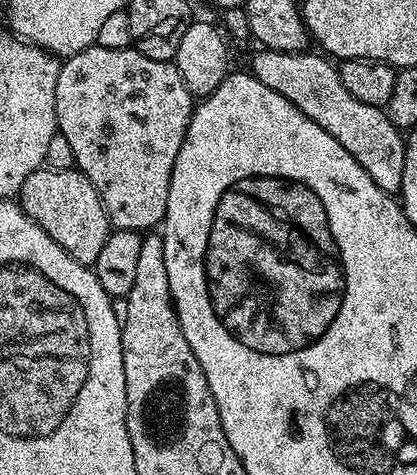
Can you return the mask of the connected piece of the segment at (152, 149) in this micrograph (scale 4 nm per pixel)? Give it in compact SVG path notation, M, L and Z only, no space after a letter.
M95 44L84 48L83 51L76 52L75 55L67 57L62 62L60 76L56 80L58 133L62 134L64 140L68 140L69 146L72 147L75 167L81 170L84 176L88 176L92 188L96 188L96 192L104 204L106 214L110 217L110 224L114 230L150 232L153 231L150 229L154 225L157 227L165 219L166 209L168 208L168 188L172 180L172 168L176 164L176 156L180 152L180 144L184 144L184 136L188 132L188 124L190 123L190 118L194 115L195 105L195 99L192 97L189 88L184 84L178 67L174 65L173 61L161 62L160 60L152 60L133 48L117 50L116 48L104 48Z

